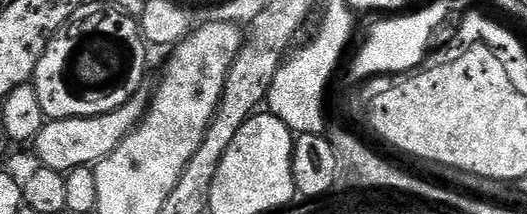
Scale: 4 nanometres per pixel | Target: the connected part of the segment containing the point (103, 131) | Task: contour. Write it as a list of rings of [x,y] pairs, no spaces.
[[[141,89],[130,96],[121,107],[110,113],[91,115],[88,119],[48,119],[34,140],[36,155],[40,158],[39,166],[66,173],[75,167],[87,167],[99,163],[107,155],[114,153],[114,149],[118,149],[122,140],[144,118],[149,102],[149,92]]]

